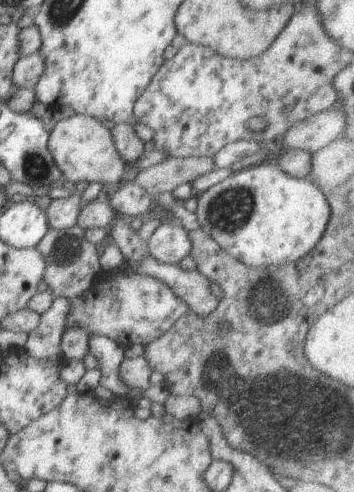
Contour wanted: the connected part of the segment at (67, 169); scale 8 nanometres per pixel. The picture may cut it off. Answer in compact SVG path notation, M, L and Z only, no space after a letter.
M75 113L53 124L48 138L48 149L63 177L76 183L79 180L113 184L124 182L132 173L117 152L113 133L99 119Z

